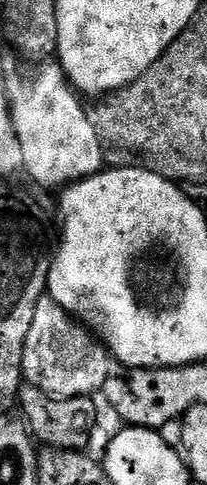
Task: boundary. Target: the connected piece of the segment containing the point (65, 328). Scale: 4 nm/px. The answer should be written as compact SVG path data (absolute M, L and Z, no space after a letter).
M47 295L41 297L38 307L34 307L30 335L26 335L24 381L54 397L86 397L101 392L109 366L107 348L59 303Z

